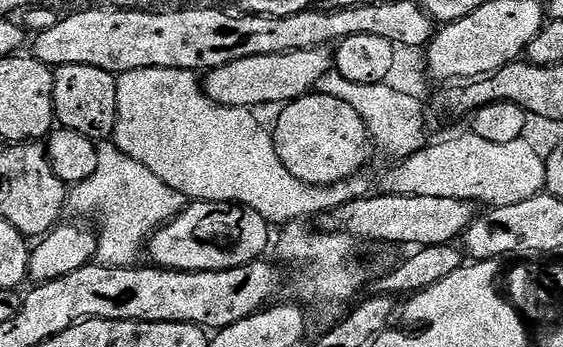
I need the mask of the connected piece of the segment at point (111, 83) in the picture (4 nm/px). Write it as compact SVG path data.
M86 64L57 66L54 70L54 108L56 122L93 140L108 140L116 133L118 116L117 75Z

